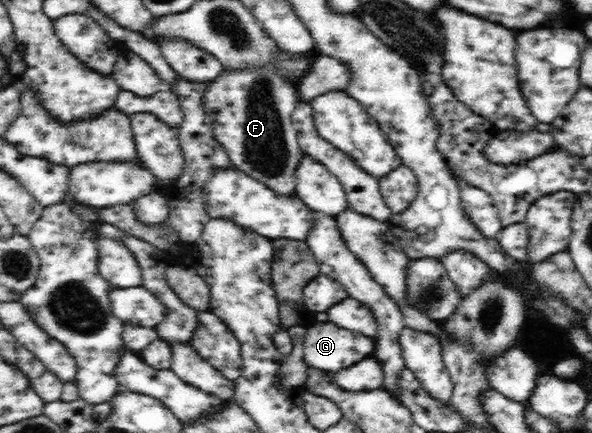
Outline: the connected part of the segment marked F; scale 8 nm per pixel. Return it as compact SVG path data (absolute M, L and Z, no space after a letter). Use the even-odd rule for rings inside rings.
M270 64L268 68L220 73L206 86L203 98L203 106L213 120L215 138L225 148L231 164L279 196L296 195L295 170L303 157L291 119L300 101L297 86L282 79Z

